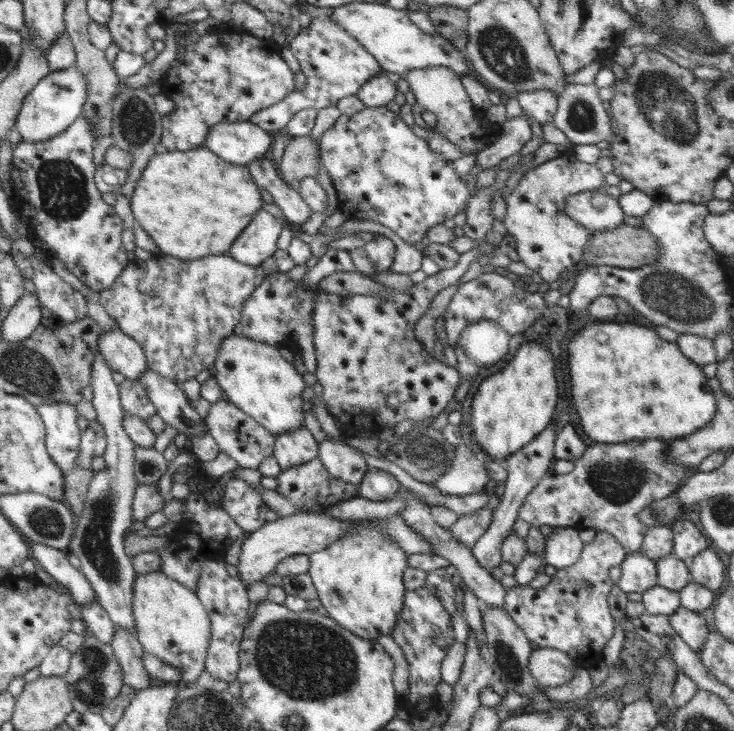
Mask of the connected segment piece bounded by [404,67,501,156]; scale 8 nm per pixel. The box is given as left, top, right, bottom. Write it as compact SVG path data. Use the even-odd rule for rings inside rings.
M449 67L410 70L404 79L410 85L410 99L415 124L426 129L422 112L432 112L437 118L433 130L448 138L452 144L456 144L463 156L476 155L481 148L490 146L501 134L500 125L492 124L485 118L485 113L481 109L472 105L472 101L462 85L461 77Z

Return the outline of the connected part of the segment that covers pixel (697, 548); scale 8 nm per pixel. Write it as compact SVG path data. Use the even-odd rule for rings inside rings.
M681 517L671 526L673 531L673 555L689 567L692 558L700 554L702 550L709 549L706 536L698 531L698 528L689 518Z

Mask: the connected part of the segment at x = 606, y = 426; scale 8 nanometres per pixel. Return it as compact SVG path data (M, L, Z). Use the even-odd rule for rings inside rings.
M615 320L586 325L569 343L572 396L582 428L592 440L604 444L657 439L671 441L694 434L714 419L716 398L708 391L701 365L686 358L676 342L662 339L654 329Z

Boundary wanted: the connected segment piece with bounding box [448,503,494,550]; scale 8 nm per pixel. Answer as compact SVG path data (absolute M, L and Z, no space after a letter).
M493 503L483 506L476 512L463 514L456 519L456 522L448 530L451 537L461 543L466 549L474 548L480 536L486 532L493 518Z

